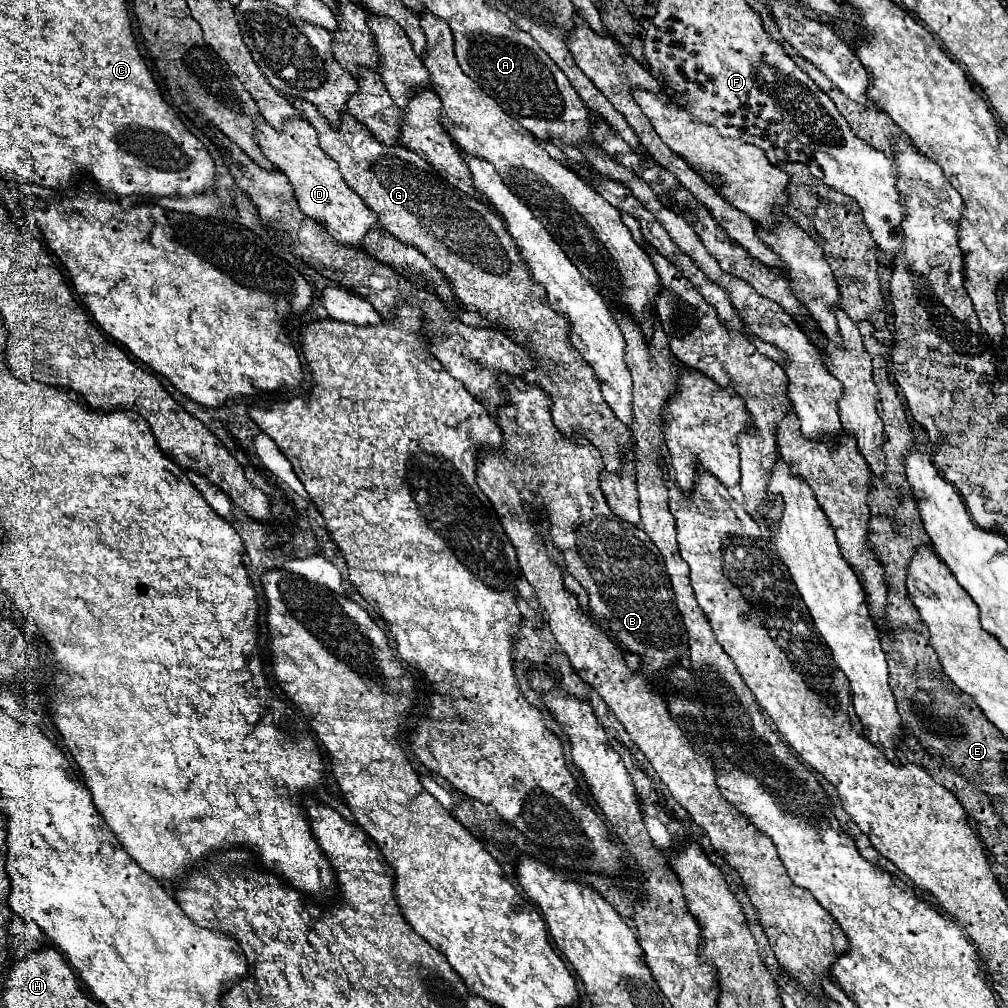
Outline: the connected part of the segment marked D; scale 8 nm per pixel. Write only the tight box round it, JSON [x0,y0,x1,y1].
[253,115,377,249]

